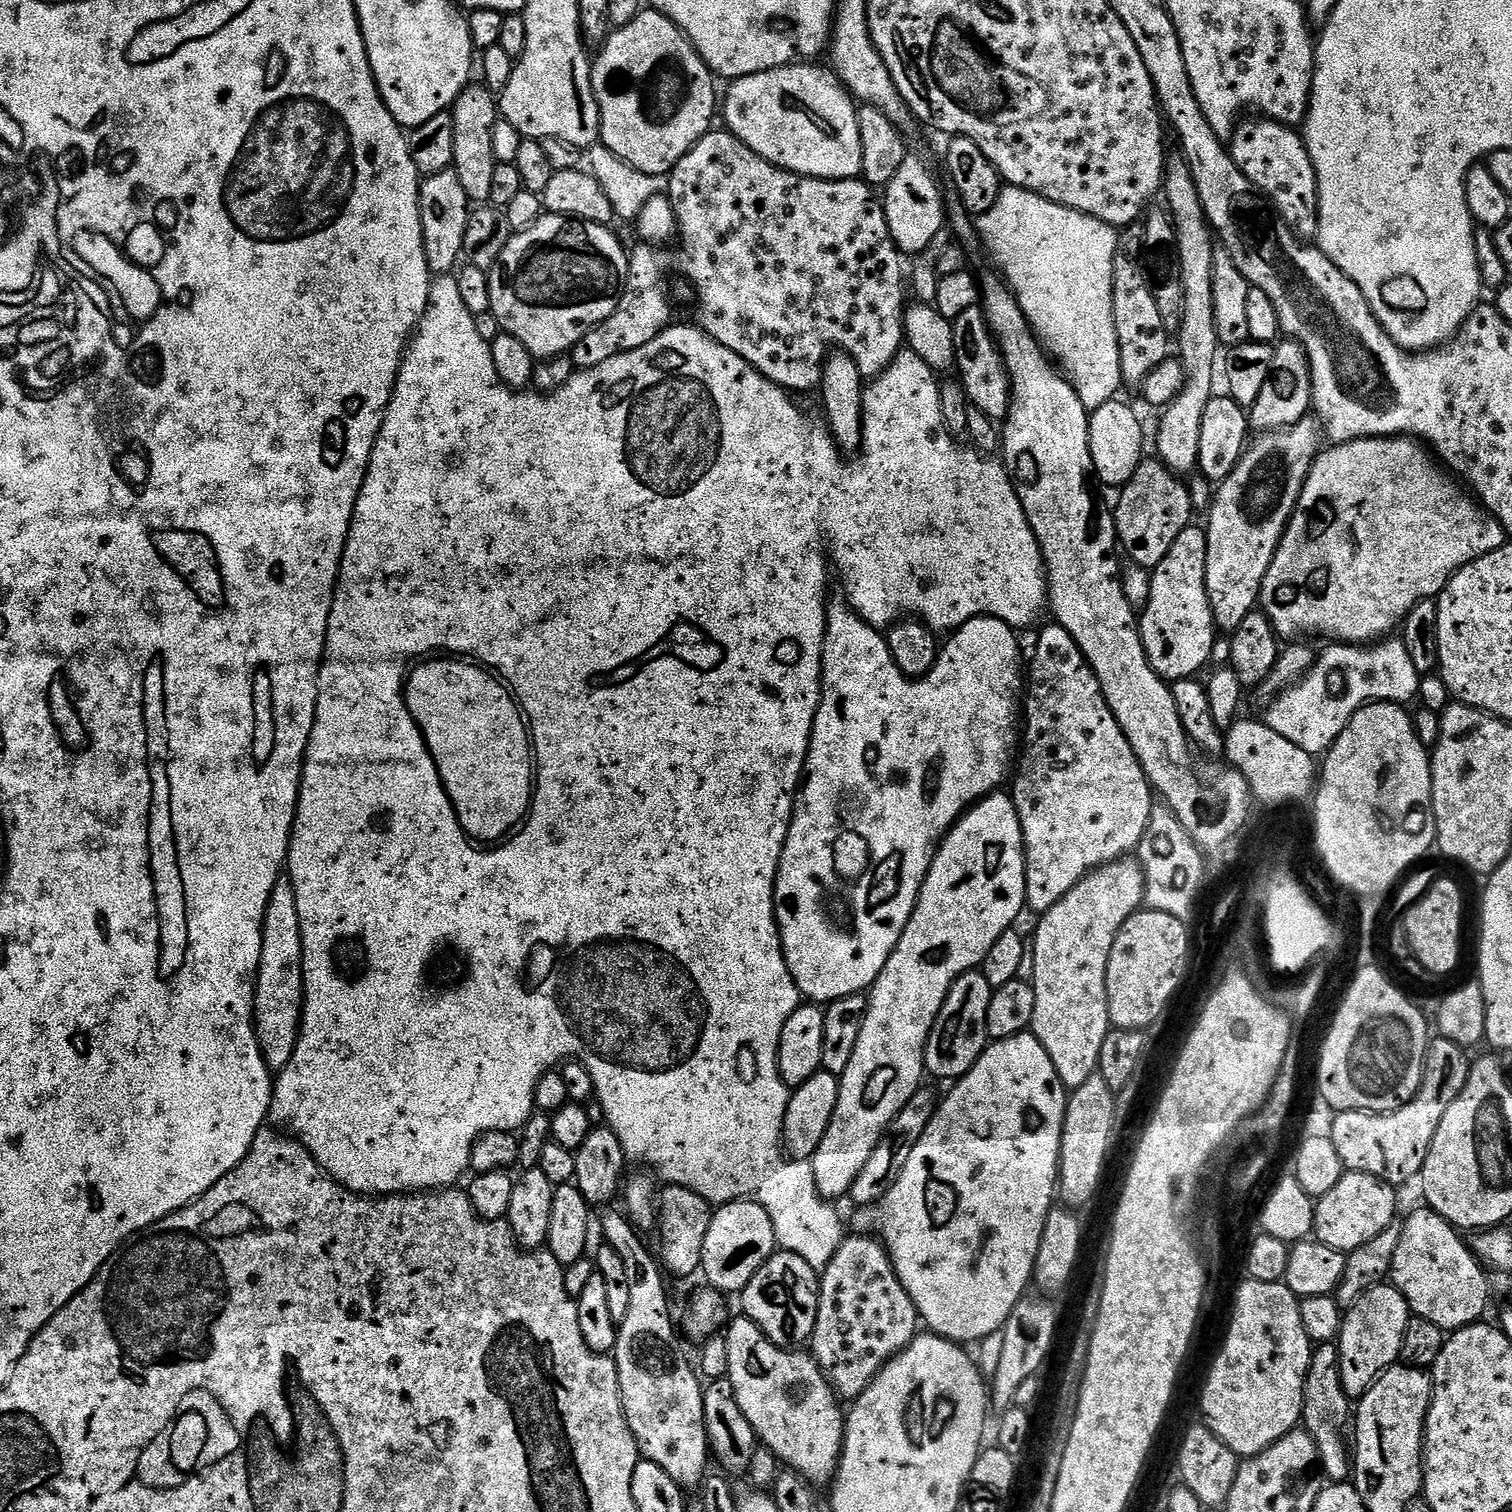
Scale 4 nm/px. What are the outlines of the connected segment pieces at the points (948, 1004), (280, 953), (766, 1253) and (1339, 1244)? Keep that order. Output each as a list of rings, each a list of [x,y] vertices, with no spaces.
[[[983,971],[963,972],[956,977],[924,1048],[924,1067],[929,1077],[937,1076],[940,1080],[955,1082],[976,1065],[977,1058],[990,1043],[986,1030],[986,1010],[990,1010],[993,991]]]
[[[281,875],[280,881],[272,891],[272,901],[264,915],[264,941],[262,942],[262,958],[260,970],[256,974],[256,1007],[254,1019],[256,1022],[256,1037],[264,1060],[268,1063],[268,1070],[278,1074],[288,1065],[296,1049],[296,1042],[300,1039],[300,1017],[304,1011],[304,951],[302,950],[302,934],[300,933],[300,919],[298,918],[298,902],[294,894],[291,876]]]
[[[735,1200],[729,1204],[719,1205],[712,1213],[710,1230],[706,1230],[706,1242],[702,1242],[702,1276],[707,1283],[715,1288],[717,1292],[725,1294],[743,1293],[745,1286],[762,1270],[762,1266],[777,1251],[776,1235],[774,1234],[774,1222],[770,1222],[770,1214],[758,1202],[753,1200]]]
[[[1345,1171],[1344,1177],[1330,1190],[1330,1194],[1315,1201],[1316,1226],[1315,1239],[1345,1254],[1354,1251],[1358,1246],[1378,1238],[1386,1226],[1397,1219],[1396,1192],[1393,1185],[1365,1172]]]

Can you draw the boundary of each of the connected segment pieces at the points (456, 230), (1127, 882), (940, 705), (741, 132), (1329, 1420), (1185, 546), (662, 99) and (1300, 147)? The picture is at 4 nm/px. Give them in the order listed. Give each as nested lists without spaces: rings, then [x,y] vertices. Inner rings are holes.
[[[455,170],[423,177],[420,186],[420,217],[429,272],[448,274],[461,263],[469,215],[470,201],[466,190],[462,190],[462,182],[458,182]]]
[[[1136,858],[1115,860],[1109,864],[1103,864],[1095,872],[1084,876],[1058,906],[1054,906],[1048,912],[1039,917],[1040,925],[1036,928],[1036,941],[1030,944],[1030,968],[1032,964],[1032,976],[1030,983],[1034,990],[1034,1018],[1032,1019],[1031,1033],[1042,1042],[1046,1054],[1050,1054],[1050,1062],[1054,1062],[1054,1070],[1058,1070],[1058,1078],[1064,1084],[1065,1089],[1071,1090],[1082,1086],[1086,1078],[1097,1075],[1098,1054],[1102,1050],[1102,1042],[1106,1042],[1106,1034],[1110,1030],[1108,1022],[1108,999],[1106,998],[1106,966],[1110,962],[1110,950],[1114,946],[1114,938],[1122,930],[1122,926],[1144,904],[1144,869],[1140,867],[1140,861]]]
[[[843,595],[836,596],[833,600],[831,597],[827,601],[824,653],[820,663],[820,705],[812,723],[808,757],[804,760],[804,775],[796,793],[792,824],[788,827],[788,837],[776,875],[776,924],[780,927],[786,966],[805,1001],[827,1006],[838,998],[855,996],[871,989],[910,922],[938,845],[952,825],[973,804],[991,796],[1003,785],[1000,783],[1008,772],[1008,763],[1011,760],[1013,763],[1018,752],[1016,699],[1022,696],[1022,668],[1020,672],[1020,644],[1016,641],[1016,636],[1017,629],[1011,628],[1006,622],[993,616],[976,616],[967,620],[961,628],[955,629],[951,637],[953,640],[945,648],[943,645],[939,649],[936,664],[928,671],[927,676],[912,679],[904,676],[894,662],[883,631],[871,628],[852,610],[852,605]]]
[[[797,62],[733,79],[729,83],[732,85],[728,88],[728,97],[722,100],[722,120],[724,116],[727,131],[777,168],[785,168],[798,176],[815,176],[817,180],[850,180],[860,176],[862,166],[862,142],[858,138],[856,117],[858,108],[839,76],[818,65],[816,62]]]
[[[1335,1343],[1315,1345],[1312,1365],[1308,1368],[1304,1383],[1302,1428],[1318,1446],[1323,1475],[1332,1482],[1347,1481],[1354,1472],[1354,1464],[1350,1459],[1350,1440],[1344,1437],[1344,1431],[1350,1428],[1350,1401],[1342,1386],[1340,1350]]]
[[[1186,527],[1174,538],[1174,546],[1170,546],[1166,558],[1152,572],[1150,602],[1138,616],[1146,658],[1166,682],[1195,677],[1195,672],[1211,658],[1216,644],[1218,629],[1204,581],[1207,545],[1208,534],[1203,527]]]
[[[642,10],[634,18],[634,22],[630,22],[626,26],[609,31],[608,41],[598,49],[592,65],[592,89],[596,95],[598,102],[598,110],[600,111],[600,138],[599,143],[604,145],[615,155],[622,163],[629,164],[634,170],[645,172],[652,176],[667,177],[672,169],[676,167],[685,154],[691,150],[703,136],[707,136],[713,127],[712,119],[718,116],[718,96],[716,100],[716,84],[714,73],[709,70],[707,62],[696,52],[695,46],[684,37],[682,30],[678,30],[678,26],[674,26],[674,22],[670,22],[670,18],[666,18],[662,13],[655,10]]]
[[[1245,119],[1236,125],[1230,141],[1232,160],[1238,166],[1238,170],[1246,174],[1249,185],[1257,193],[1267,197],[1277,217],[1297,236],[1315,237],[1320,226],[1318,182],[1316,171],[1310,162],[1310,154],[1304,145],[1303,135],[1295,127],[1279,124],[1276,120],[1252,119],[1256,120]]]

